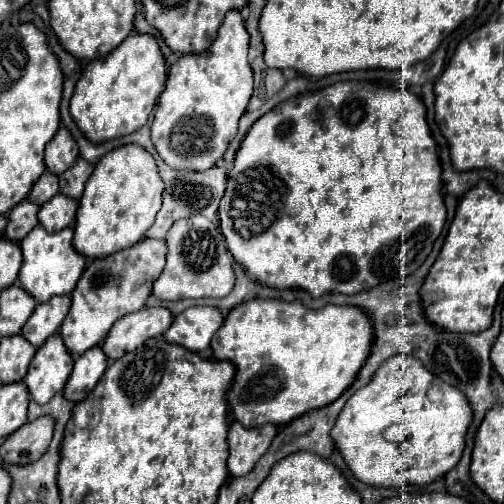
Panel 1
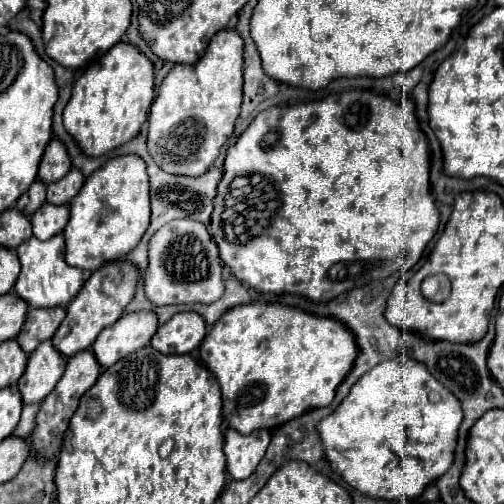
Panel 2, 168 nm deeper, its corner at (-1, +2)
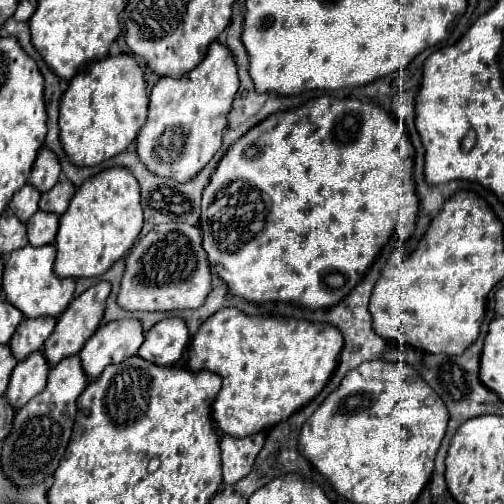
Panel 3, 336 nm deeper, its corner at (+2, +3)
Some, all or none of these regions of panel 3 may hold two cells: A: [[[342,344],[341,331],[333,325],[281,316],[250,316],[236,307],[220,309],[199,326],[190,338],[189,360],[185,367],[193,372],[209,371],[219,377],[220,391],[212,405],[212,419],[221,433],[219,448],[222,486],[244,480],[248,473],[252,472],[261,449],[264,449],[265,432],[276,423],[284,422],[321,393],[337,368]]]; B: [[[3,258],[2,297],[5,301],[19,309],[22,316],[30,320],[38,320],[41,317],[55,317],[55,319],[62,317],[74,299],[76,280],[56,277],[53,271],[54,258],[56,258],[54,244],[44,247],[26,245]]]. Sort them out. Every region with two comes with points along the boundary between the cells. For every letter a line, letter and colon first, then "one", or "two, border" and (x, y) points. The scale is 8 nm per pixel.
A: two, border (264, 433), (260, 431), (244, 436), (221, 435)
B: one

